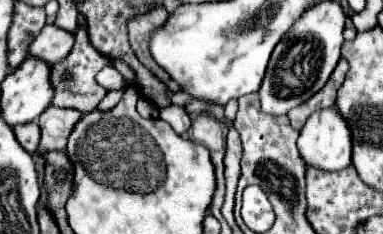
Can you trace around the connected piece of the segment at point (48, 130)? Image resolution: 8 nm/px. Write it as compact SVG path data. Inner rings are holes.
M49 106L49 108L39 116L39 126L41 126L39 152L65 150L67 138L69 138L69 134L71 134L75 122L79 122L81 116L83 116L83 114L81 114L79 110Z

